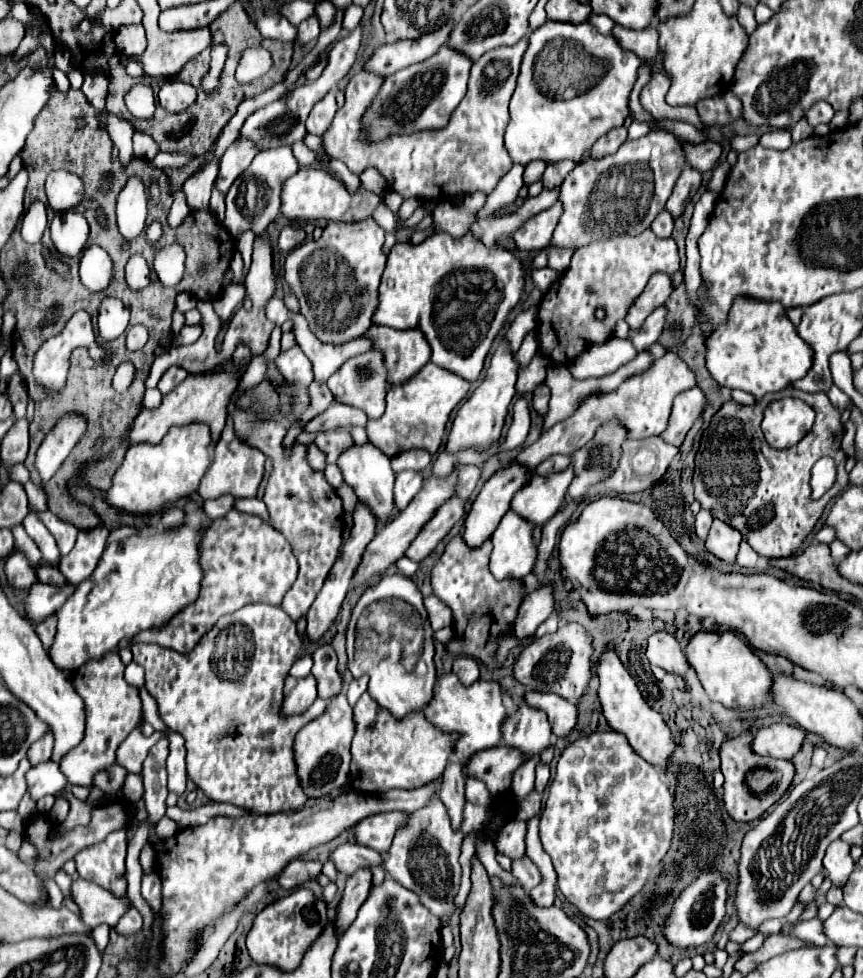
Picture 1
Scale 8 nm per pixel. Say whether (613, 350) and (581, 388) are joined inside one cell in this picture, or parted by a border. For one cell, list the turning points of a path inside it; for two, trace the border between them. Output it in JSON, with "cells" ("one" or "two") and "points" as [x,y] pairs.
{"cells":"two","points":[[567,366],[575,379],[600,378],[615,373],[620,367],[635,359],[638,352]]}

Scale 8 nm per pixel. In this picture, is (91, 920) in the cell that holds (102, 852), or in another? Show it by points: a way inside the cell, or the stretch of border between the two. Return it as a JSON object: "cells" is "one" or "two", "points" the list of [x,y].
{"cells":"two","points":[[79,877],[88,879],[99,885],[99,887],[111,891],[118,898],[126,897]]}

